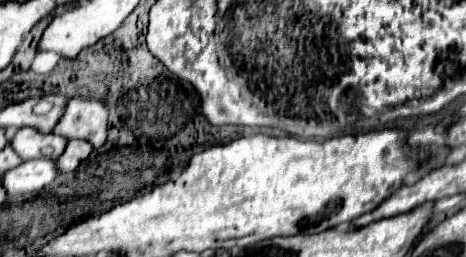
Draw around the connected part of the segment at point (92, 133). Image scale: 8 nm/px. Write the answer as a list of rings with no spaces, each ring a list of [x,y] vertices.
[[[74,97],[66,103],[66,111],[52,133],[66,139],[84,139],[98,149],[106,141],[106,127],[108,111],[100,101]]]

